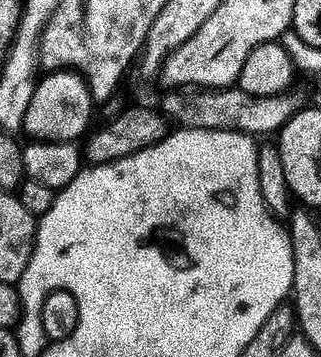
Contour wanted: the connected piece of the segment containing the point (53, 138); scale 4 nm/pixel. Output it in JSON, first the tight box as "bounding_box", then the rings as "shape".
{"bounding_box":[23,71,93,143],"shape":[[[76,71],[45,74],[34,89],[30,107],[26,111],[23,134],[28,134],[27,138],[37,143],[76,143],[83,140],[93,126],[92,107],[92,90],[84,76]]]}

